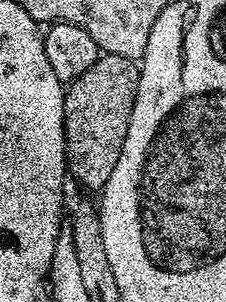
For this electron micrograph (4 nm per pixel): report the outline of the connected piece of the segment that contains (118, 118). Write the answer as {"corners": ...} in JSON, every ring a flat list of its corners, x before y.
{"corners":[[102,54,98,62,82,74,82,78,67,85,64,94,66,172,92,192,103,190,110,174,114,174,114,166,118,166,118,154,122,154,122,146,126,142,139,77,137,61]]}

